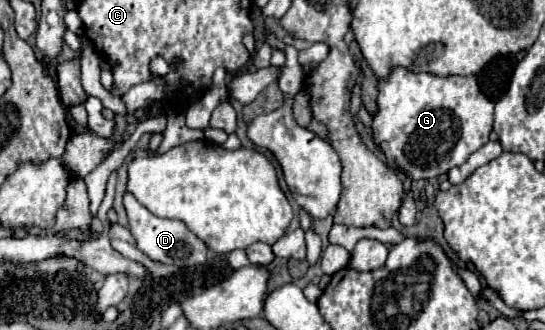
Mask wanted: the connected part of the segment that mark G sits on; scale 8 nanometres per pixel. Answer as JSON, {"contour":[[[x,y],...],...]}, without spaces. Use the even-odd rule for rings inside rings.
{"contour":[[[395,66],[385,78],[377,78],[377,112],[373,114],[373,142],[381,148],[389,168],[407,174],[411,180],[429,180],[461,166],[469,154],[489,142],[493,126],[493,104],[481,92],[475,76],[435,76],[429,72],[411,72]]]}

